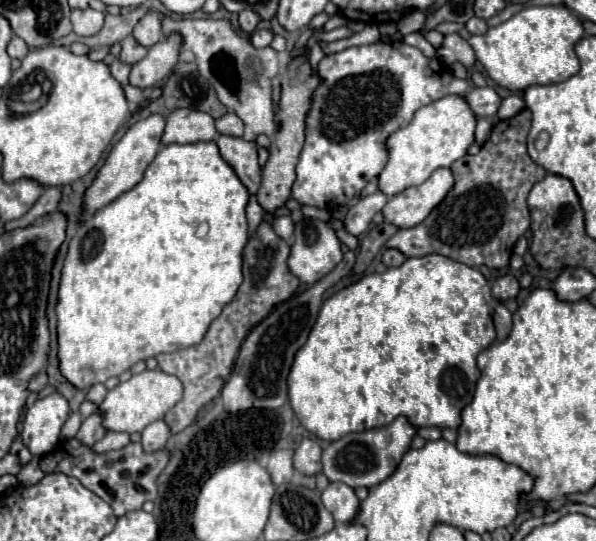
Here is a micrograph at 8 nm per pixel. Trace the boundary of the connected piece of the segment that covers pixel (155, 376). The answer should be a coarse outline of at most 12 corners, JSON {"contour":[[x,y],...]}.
{"contour":[[160,369],[108,391],[102,427],[138,433],[182,397]]}

